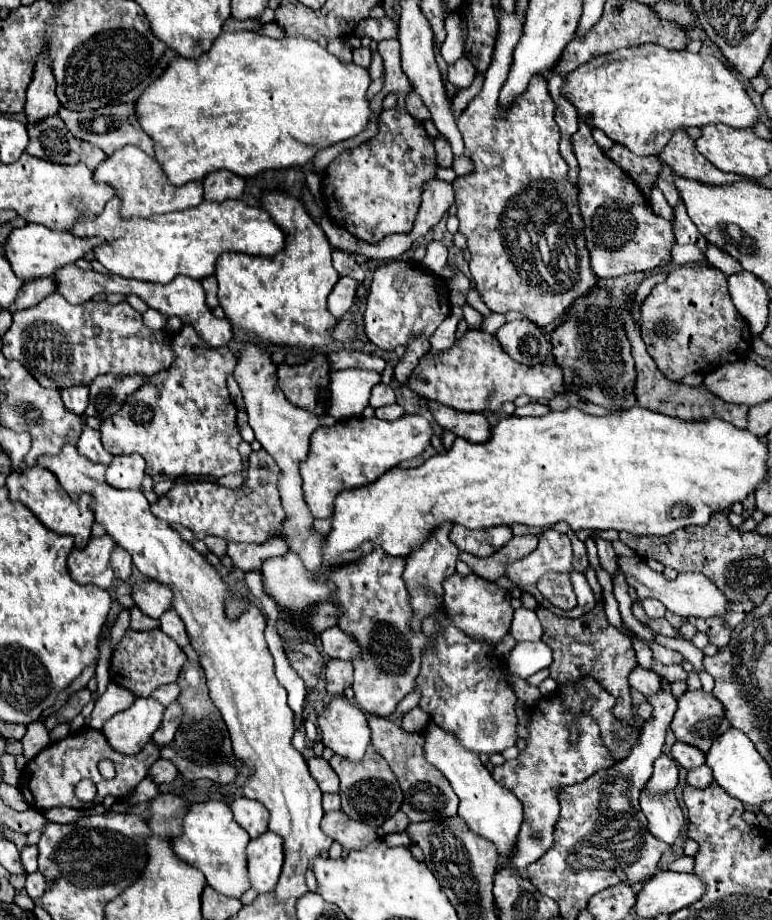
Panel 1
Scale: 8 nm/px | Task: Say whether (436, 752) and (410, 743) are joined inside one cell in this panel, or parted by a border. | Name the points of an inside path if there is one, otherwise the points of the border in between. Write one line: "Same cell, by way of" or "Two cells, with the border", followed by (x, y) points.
Two cells, with the border (422, 733), (425, 760), (435, 766), (435, 768), (438, 768), (441, 774), (449, 781), (451, 788), (453, 788), (458, 798), (458, 815)

